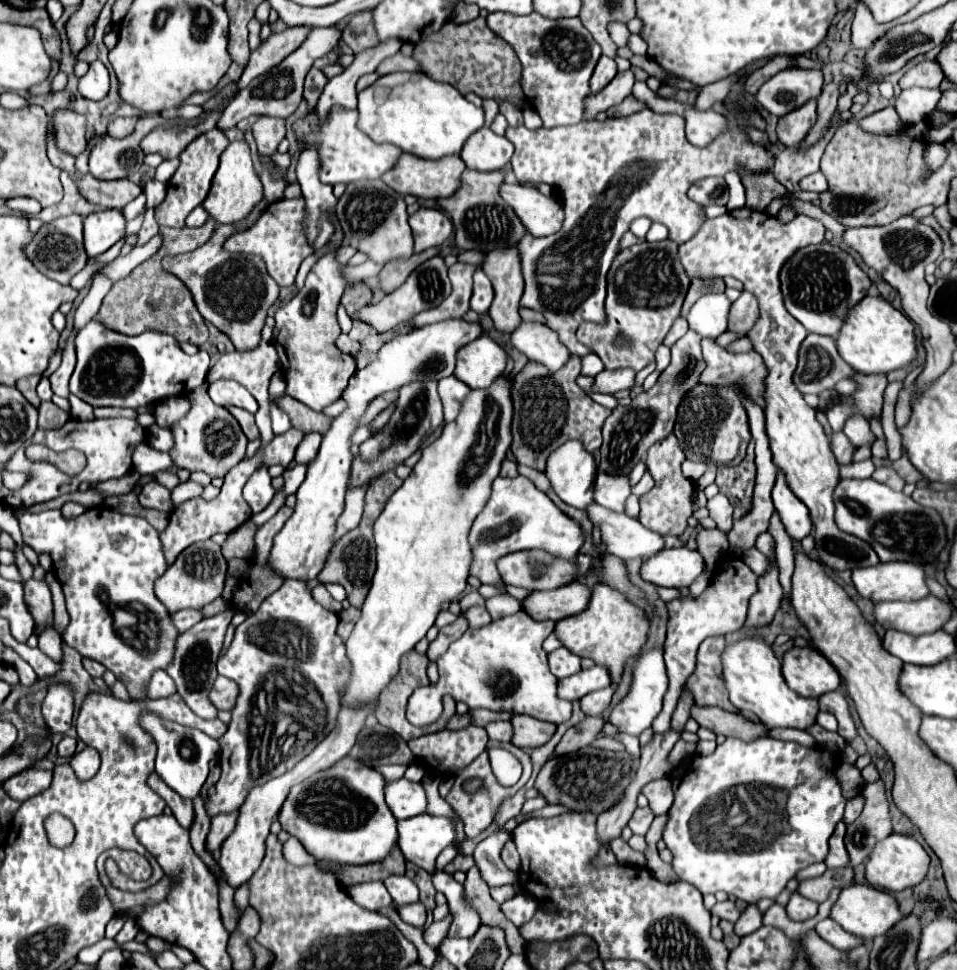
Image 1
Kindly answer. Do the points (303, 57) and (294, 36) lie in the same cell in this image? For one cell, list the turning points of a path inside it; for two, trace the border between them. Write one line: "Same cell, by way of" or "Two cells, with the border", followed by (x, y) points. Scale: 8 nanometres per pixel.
Two cells, with the border (254, 80), (260, 74), (265, 74), (270, 68), (285, 60), (286, 56), (295, 52), (304, 43), (308, 34), (312, 31), (312, 27)

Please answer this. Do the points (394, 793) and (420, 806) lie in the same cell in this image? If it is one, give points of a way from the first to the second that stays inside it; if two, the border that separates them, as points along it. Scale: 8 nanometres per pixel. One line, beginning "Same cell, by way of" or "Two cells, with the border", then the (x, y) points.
Same cell, by way of (394, 797)

